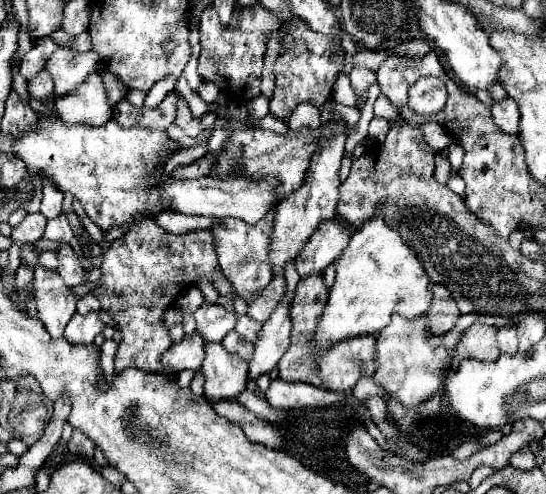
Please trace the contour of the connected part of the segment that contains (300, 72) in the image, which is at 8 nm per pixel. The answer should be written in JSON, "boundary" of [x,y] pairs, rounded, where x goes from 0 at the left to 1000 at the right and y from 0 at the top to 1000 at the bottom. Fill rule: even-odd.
{"boundary":[[[533,36],[529,45],[518,49],[515,85],[527,69],[537,75],[537,97],[529,101],[516,95],[500,138],[504,190],[496,202],[496,235],[511,239],[511,243],[529,239],[533,227],[540,223],[540,215],[551,206],[570,206],[573,215],[592,215],[606,198],[617,150],[630,138],[628,123],[610,121],[612,109],[632,109],[632,101],[617,77],[571,63],[548,36]]]}

